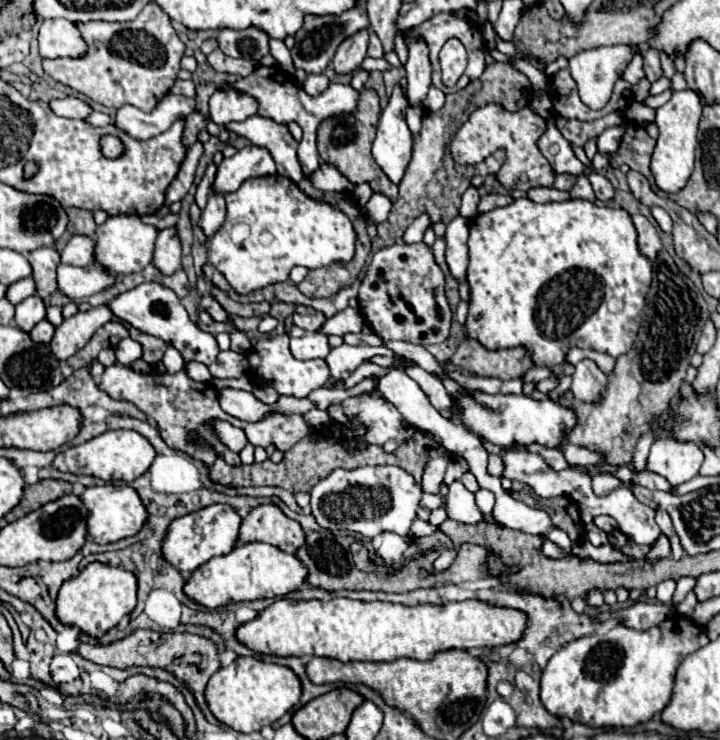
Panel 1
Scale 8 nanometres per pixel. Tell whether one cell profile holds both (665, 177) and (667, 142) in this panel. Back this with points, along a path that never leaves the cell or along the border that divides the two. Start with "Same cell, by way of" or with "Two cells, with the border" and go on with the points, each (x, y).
Same cell, by way of (675, 169)

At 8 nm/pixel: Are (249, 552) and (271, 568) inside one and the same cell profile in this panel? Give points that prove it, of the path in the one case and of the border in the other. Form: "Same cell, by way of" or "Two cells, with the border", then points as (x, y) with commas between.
Same cell, by way of (255, 555)

